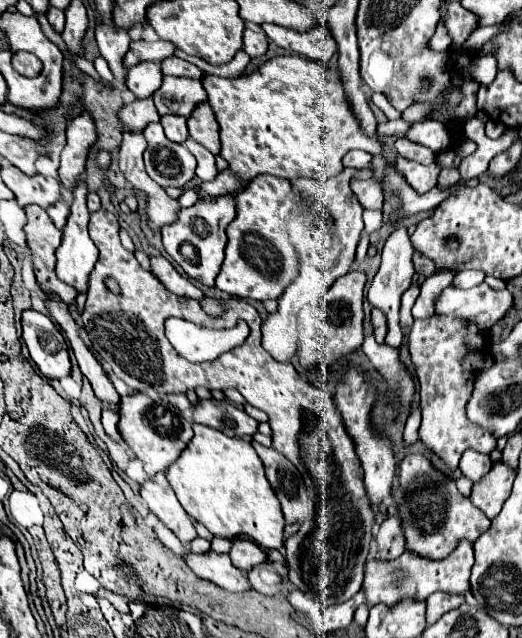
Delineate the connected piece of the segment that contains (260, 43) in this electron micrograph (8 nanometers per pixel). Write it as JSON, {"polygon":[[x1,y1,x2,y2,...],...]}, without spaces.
{"polygon":[[245,29,243,51,249,57,261,57,261,55,265,55,267,53,267,37,265,37,265,33,257,33,257,31]]}

